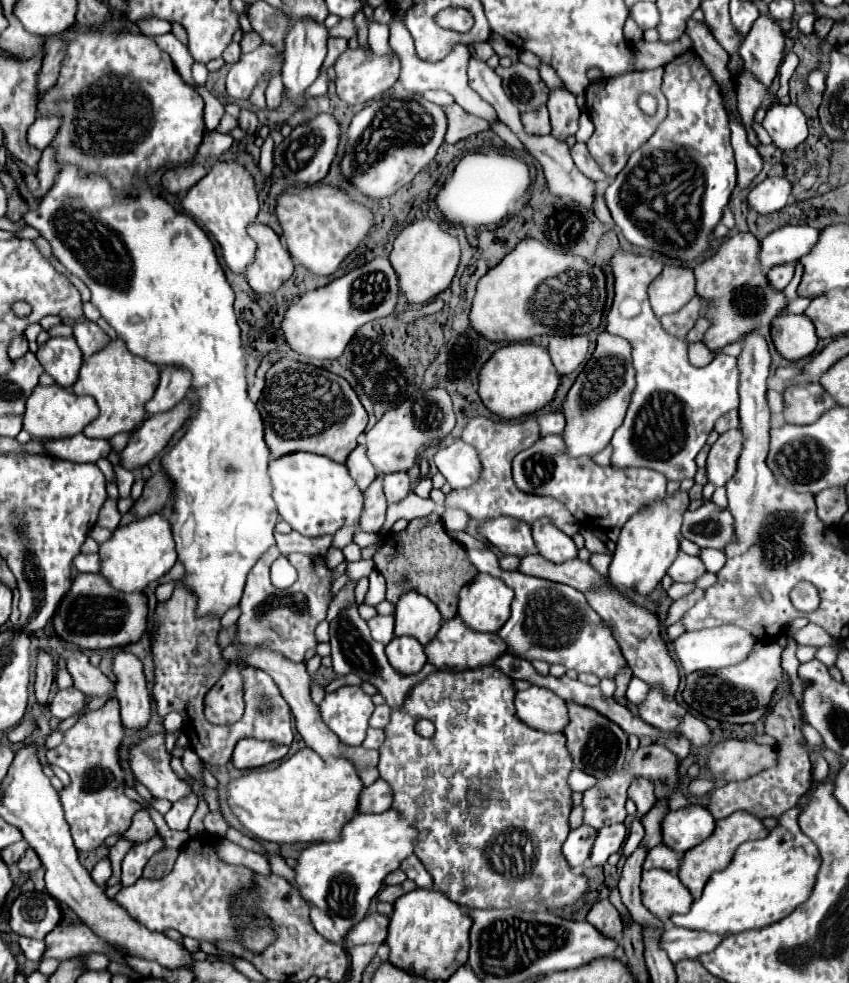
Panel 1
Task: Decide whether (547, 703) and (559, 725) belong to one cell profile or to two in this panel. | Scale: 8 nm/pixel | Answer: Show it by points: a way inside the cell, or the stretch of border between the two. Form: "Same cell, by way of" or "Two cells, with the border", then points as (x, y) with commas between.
Same cell, by way of (558, 713)

